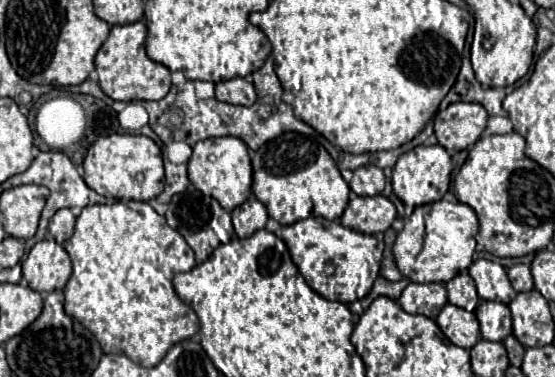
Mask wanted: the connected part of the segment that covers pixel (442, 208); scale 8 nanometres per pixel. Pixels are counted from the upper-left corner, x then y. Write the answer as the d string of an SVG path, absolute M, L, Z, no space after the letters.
M441 199L415 207L411 217L405 219L405 227L397 233L393 245L393 255L399 271L415 283L447 283L471 265L477 227L479 223L475 211L459 201L451 203Z

